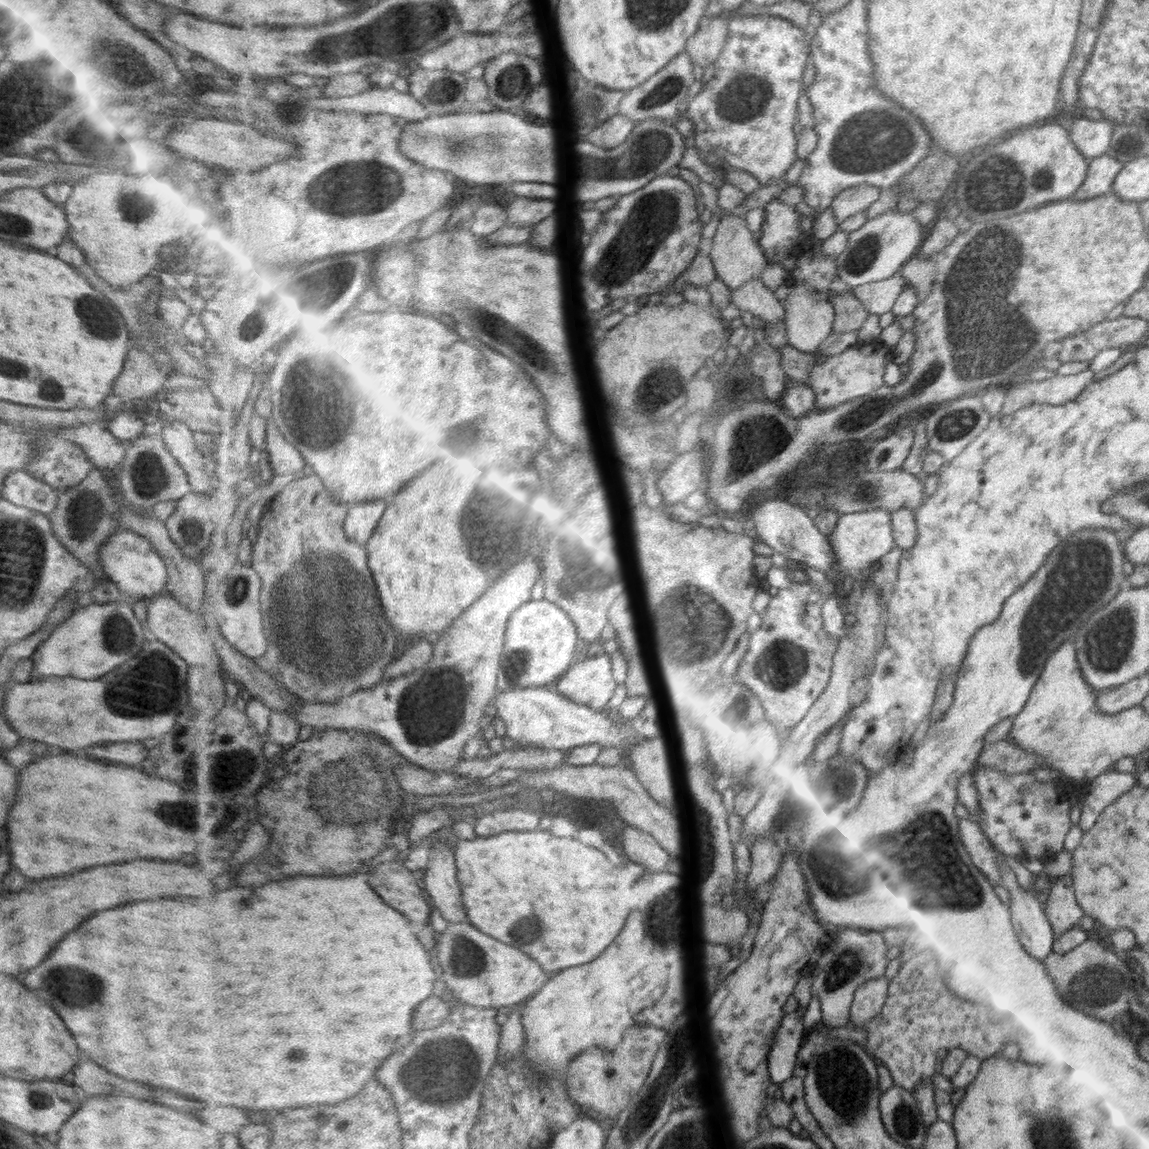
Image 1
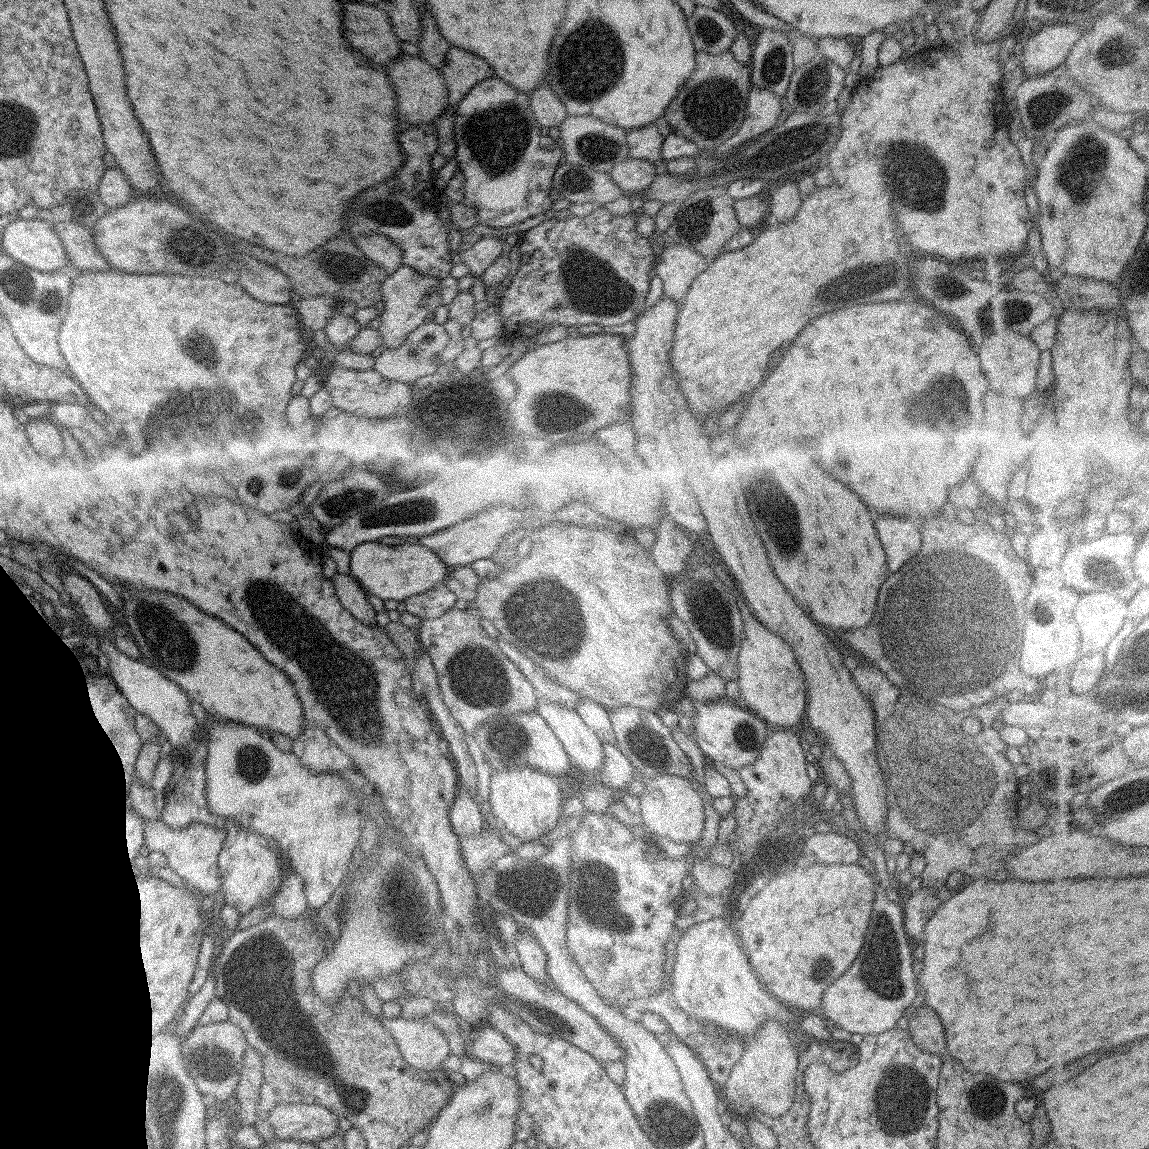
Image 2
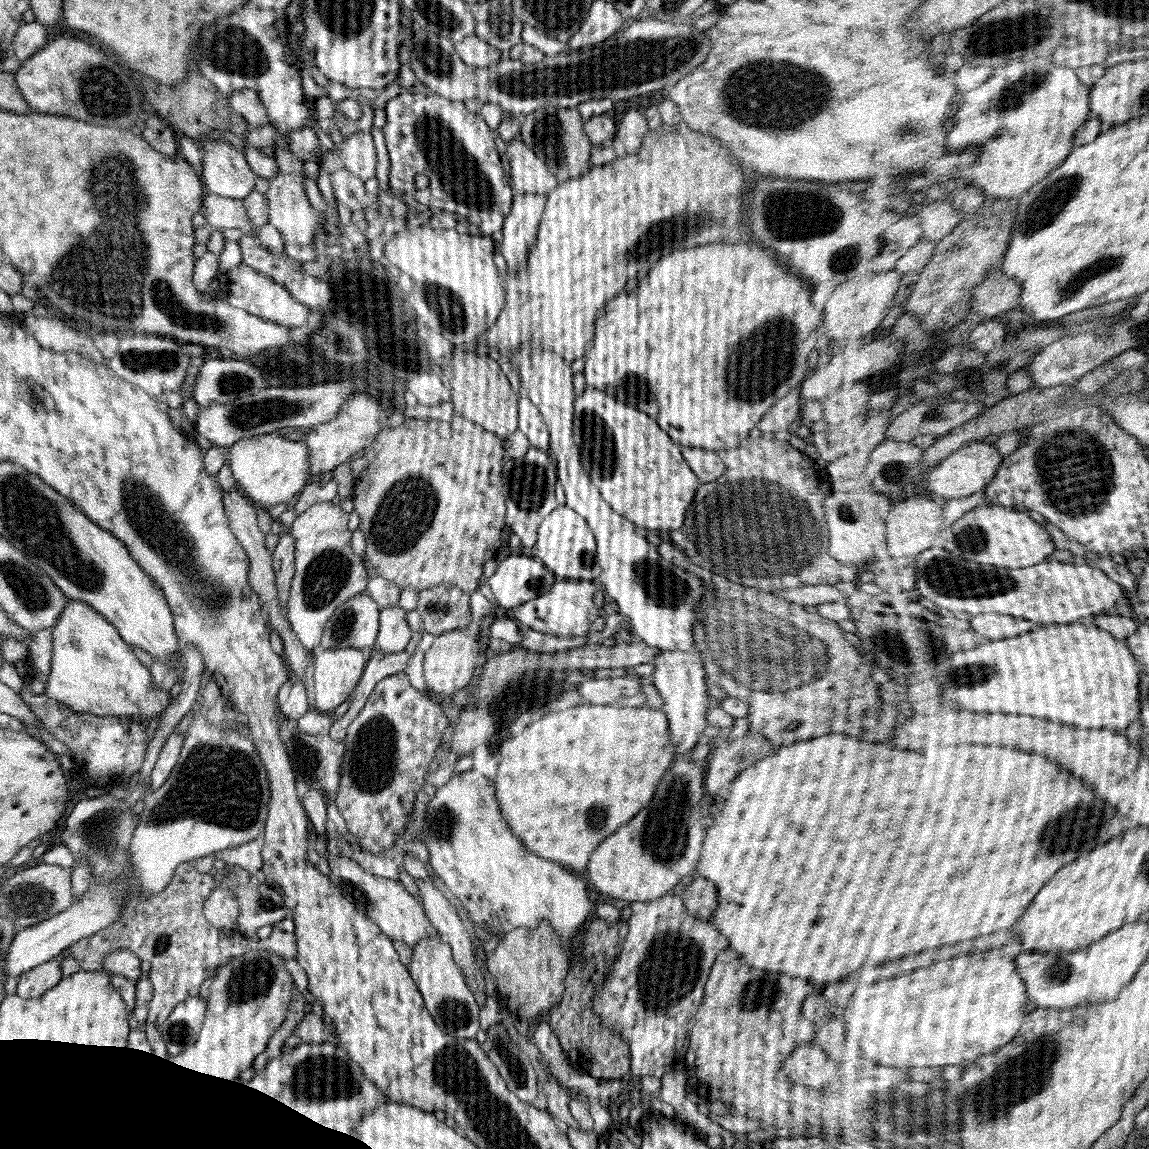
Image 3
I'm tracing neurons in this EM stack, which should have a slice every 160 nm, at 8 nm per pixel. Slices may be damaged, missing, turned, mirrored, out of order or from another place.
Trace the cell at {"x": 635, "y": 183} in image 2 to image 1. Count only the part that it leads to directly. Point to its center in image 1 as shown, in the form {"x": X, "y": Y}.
{"x": 614, "y": 131}

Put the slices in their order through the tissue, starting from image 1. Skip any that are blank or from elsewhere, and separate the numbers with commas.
1, 3, 2

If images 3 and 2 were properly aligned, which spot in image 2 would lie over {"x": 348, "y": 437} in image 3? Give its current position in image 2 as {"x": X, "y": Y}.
{"x": 450, "y": 539}

